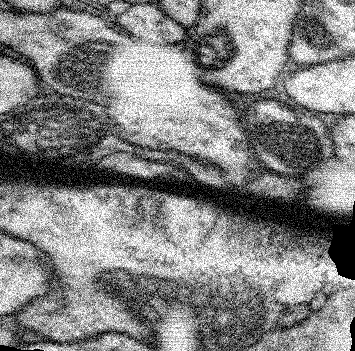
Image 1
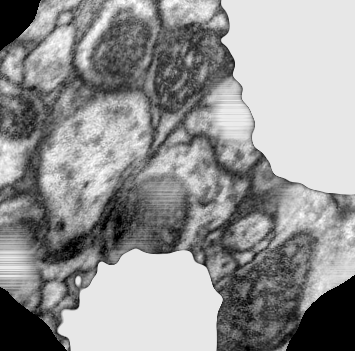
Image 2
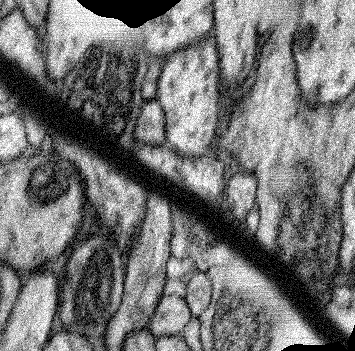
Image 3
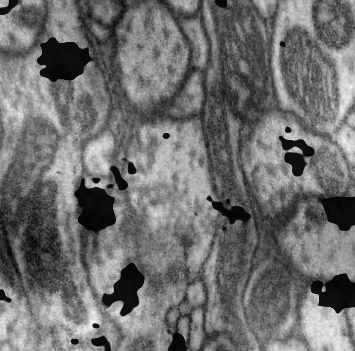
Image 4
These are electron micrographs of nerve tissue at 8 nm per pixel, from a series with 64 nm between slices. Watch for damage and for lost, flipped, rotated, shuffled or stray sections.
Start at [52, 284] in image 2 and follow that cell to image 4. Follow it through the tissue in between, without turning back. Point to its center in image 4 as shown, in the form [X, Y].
[197, 340]

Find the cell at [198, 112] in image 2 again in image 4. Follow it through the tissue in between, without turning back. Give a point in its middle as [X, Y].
[189, 103]

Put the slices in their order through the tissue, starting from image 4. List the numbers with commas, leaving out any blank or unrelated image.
4, 3, 1, 2

